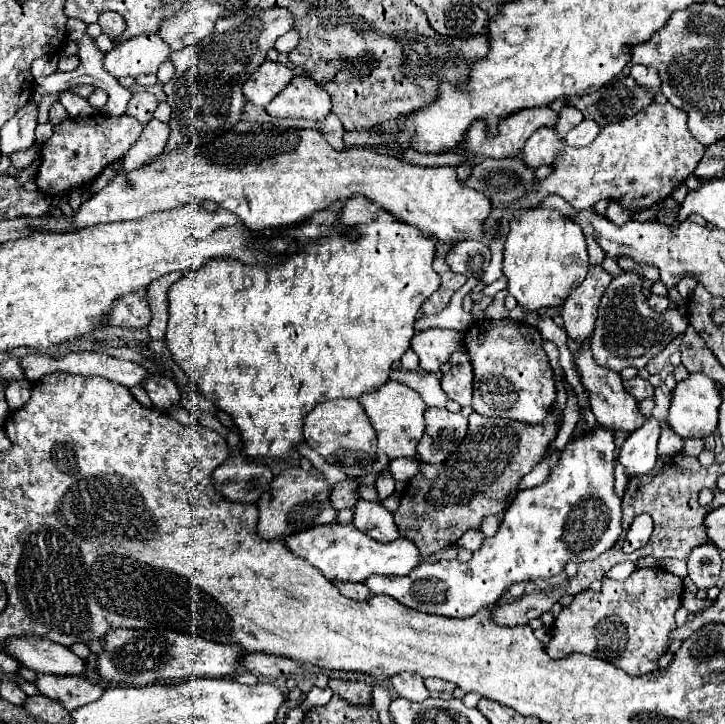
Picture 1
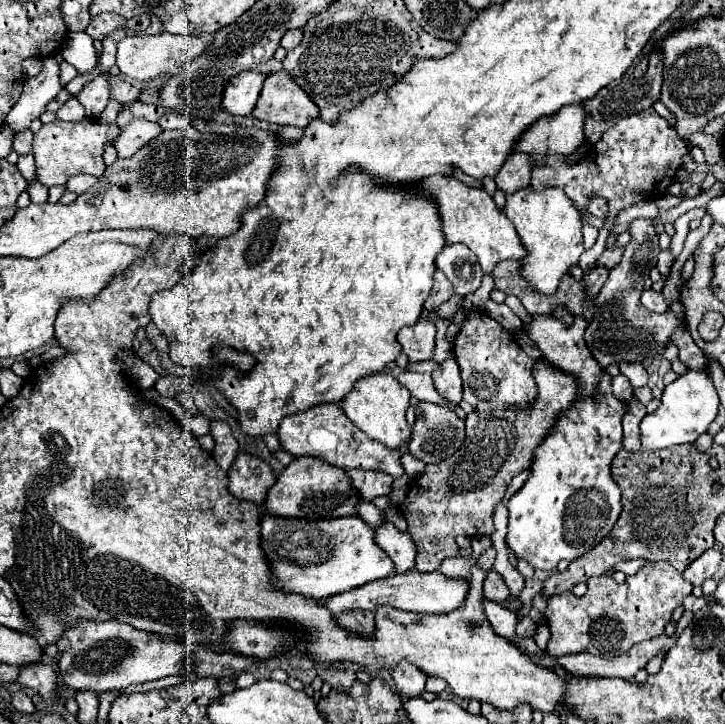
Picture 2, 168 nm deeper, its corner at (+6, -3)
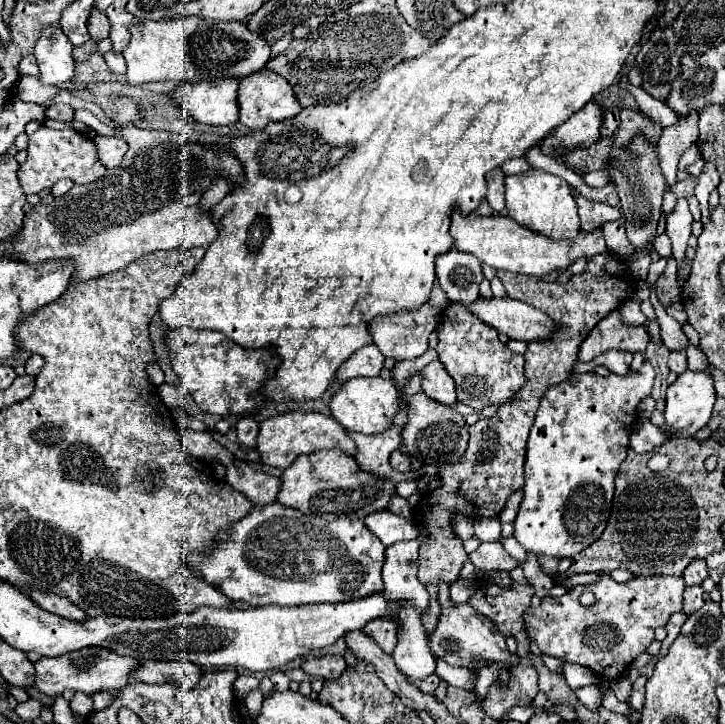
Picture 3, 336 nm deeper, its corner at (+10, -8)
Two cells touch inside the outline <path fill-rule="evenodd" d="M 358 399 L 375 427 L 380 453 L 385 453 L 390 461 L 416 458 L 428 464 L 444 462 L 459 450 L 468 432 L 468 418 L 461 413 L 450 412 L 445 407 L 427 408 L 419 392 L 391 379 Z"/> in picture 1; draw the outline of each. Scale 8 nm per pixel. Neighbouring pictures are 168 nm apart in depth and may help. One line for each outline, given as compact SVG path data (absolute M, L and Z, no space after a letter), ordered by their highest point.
M387 379L381 388L363 393L358 399L375 427L380 453L385 453L390 461L396 458L418 459L417 446L425 432L424 413L427 408L419 392L405 384Z
M447 408L425 409L425 432L417 446L418 459L437 464L459 450L468 432L468 418Z

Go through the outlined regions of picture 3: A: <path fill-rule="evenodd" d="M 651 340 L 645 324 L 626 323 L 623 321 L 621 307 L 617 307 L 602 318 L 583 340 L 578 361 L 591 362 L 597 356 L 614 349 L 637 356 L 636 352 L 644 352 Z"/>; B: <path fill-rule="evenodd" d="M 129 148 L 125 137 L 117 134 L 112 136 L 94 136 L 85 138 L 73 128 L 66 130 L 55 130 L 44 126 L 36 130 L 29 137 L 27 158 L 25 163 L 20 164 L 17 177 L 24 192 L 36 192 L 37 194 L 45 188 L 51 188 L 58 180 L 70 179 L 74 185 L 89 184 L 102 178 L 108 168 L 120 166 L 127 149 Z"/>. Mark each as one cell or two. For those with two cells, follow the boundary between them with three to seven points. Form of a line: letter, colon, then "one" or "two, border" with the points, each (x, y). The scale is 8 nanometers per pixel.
A: one
B: two, border (94, 139), (98, 159), (107, 168)

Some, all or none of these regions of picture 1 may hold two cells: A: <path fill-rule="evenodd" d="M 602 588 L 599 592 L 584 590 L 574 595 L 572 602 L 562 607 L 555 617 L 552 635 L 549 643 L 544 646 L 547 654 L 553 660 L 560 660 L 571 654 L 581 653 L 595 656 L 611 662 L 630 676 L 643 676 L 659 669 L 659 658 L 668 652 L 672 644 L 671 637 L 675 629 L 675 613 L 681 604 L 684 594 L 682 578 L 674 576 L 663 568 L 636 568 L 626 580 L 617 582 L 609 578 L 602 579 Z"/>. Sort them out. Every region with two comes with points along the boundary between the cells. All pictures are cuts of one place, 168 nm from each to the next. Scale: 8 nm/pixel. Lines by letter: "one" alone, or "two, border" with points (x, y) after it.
A: one

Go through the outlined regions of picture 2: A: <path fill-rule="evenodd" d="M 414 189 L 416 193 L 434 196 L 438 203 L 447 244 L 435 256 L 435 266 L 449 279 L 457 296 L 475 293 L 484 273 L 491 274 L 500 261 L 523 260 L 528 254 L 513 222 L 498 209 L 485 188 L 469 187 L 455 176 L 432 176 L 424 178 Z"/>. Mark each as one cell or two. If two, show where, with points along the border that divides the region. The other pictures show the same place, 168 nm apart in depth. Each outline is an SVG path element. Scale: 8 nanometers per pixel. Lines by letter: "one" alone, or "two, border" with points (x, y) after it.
A: two, border (447, 244), (454, 242), (464, 244), (476, 256), (484, 272)

